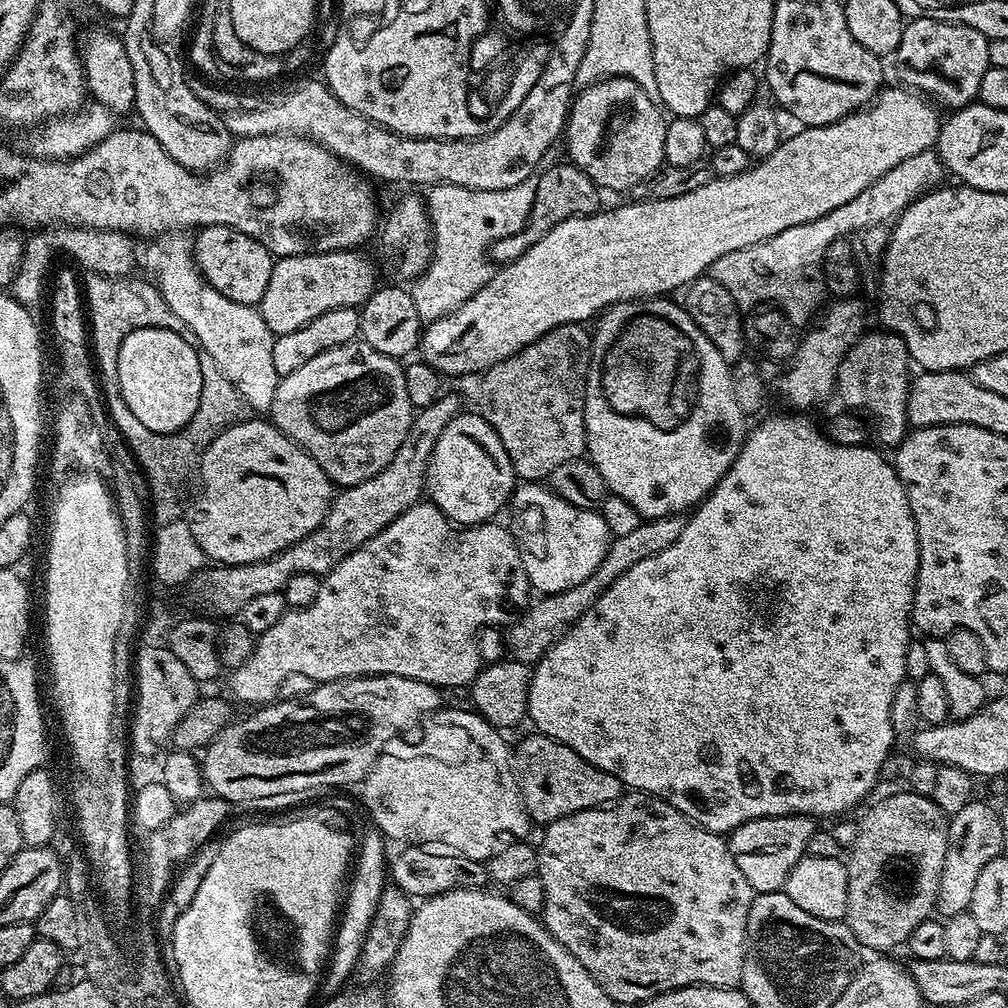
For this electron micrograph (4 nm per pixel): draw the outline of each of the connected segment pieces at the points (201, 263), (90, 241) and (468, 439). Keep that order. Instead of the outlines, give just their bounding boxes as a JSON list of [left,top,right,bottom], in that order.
[[192,224,274,306],[10,226,138,306],[426,414,514,526]]

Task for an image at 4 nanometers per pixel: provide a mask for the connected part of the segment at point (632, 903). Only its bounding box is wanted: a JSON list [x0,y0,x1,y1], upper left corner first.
[538,790,754,1006]

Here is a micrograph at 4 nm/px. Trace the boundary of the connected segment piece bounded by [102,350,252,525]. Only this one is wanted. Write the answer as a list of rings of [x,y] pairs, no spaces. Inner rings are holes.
[[[199,351],[199,365],[202,373],[202,391],[198,409],[195,410],[194,417],[190,418],[190,422],[180,428],[179,432],[151,432],[146,426],[142,426],[142,422],[138,422],[138,418],[134,418],[134,414],[130,414],[130,406],[126,406],[122,394],[116,394],[118,384],[112,384],[112,388],[102,390],[102,400],[106,405],[111,425],[117,429],[122,441],[135,457],[143,472],[143,479],[148,482],[148,488],[152,491],[150,516],[157,525],[169,524],[185,515],[184,492],[188,488],[188,479],[191,476],[193,479],[194,469],[199,465],[205,450],[225,429],[249,419],[252,412],[210,354]]]

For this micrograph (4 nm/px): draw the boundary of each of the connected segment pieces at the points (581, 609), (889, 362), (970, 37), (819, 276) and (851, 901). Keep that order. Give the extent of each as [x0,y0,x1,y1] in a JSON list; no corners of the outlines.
[[505,514,685,666],[834,330,910,450],[894,16,990,110],[710,151,946,326],[844,790,949,954]]

